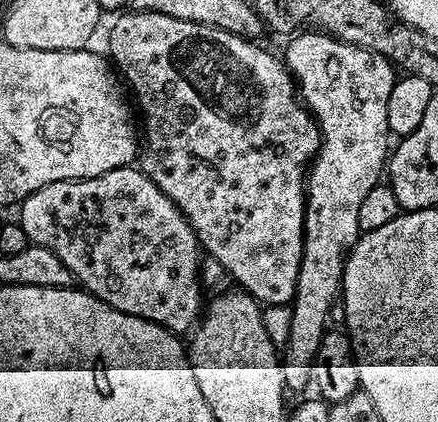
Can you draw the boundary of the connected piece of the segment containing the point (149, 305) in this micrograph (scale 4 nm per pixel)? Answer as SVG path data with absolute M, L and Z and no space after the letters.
M135 165L123 166L122 168L114 168L102 176L77 178L74 182L46 184L46 188L38 188L38 192L34 192L29 198L25 198L23 202L19 203L18 210L20 210L18 220L22 224L22 228L26 228L29 243L33 246L50 248L50 252L54 252L54 256L58 256L58 260L62 260L62 264L66 264L73 279L94 297L102 299L106 304L113 306L115 310L121 310L130 316L138 316L142 320L150 320L154 324L172 331L177 336L184 336L184 333L187 335L197 325L202 314L202 302L200 306L202 247L200 241L196 238L192 225L188 223L184 213L173 204L170 196L166 196L166 192L162 192L162 188L158 188L158 184L154 184L154 180L150 180L144 175L143 170Z

